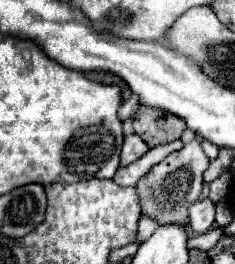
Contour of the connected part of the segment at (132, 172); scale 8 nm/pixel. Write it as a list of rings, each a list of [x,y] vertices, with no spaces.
[[[175,140],[171,144],[163,144],[163,146],[157,146],[157,148],[151,148],[143,158],[139,158],[137,162],[133,162],[131,166],[125,166],[125,168],[119,168],[113,176],[113,182],[119,184],[119,186],[135,186],[139,176],[143,176],[147,170],[151,170],[157,162],[161,162],[165,156],[169,156],[171,152],[179,150],[183,146],[181,140]]]

